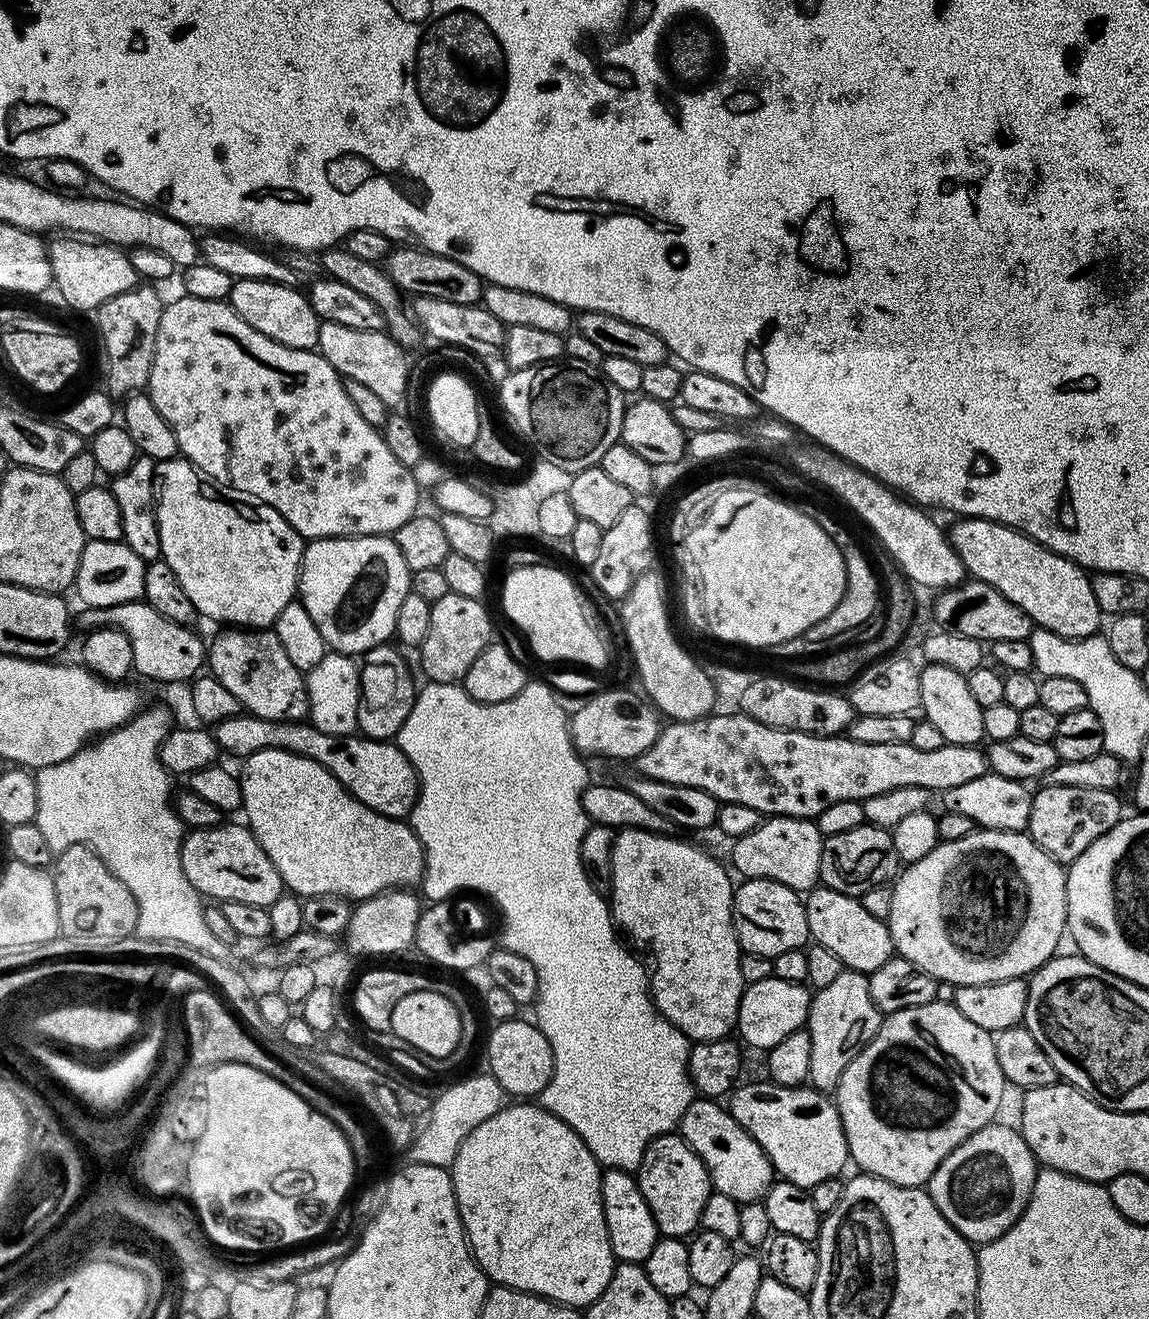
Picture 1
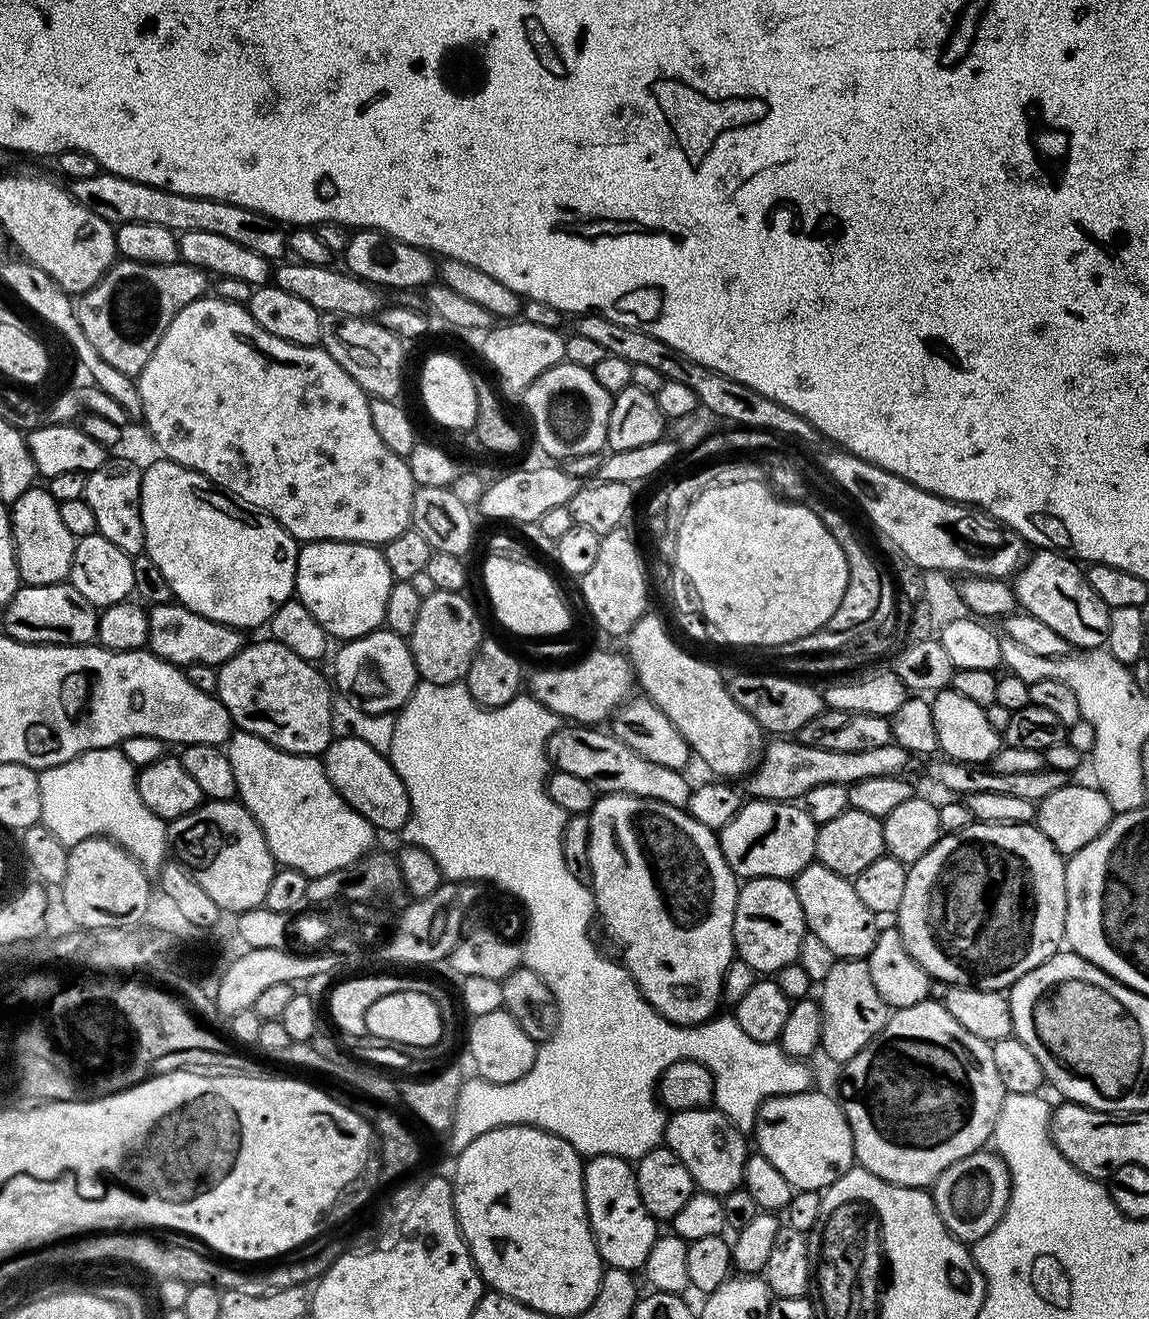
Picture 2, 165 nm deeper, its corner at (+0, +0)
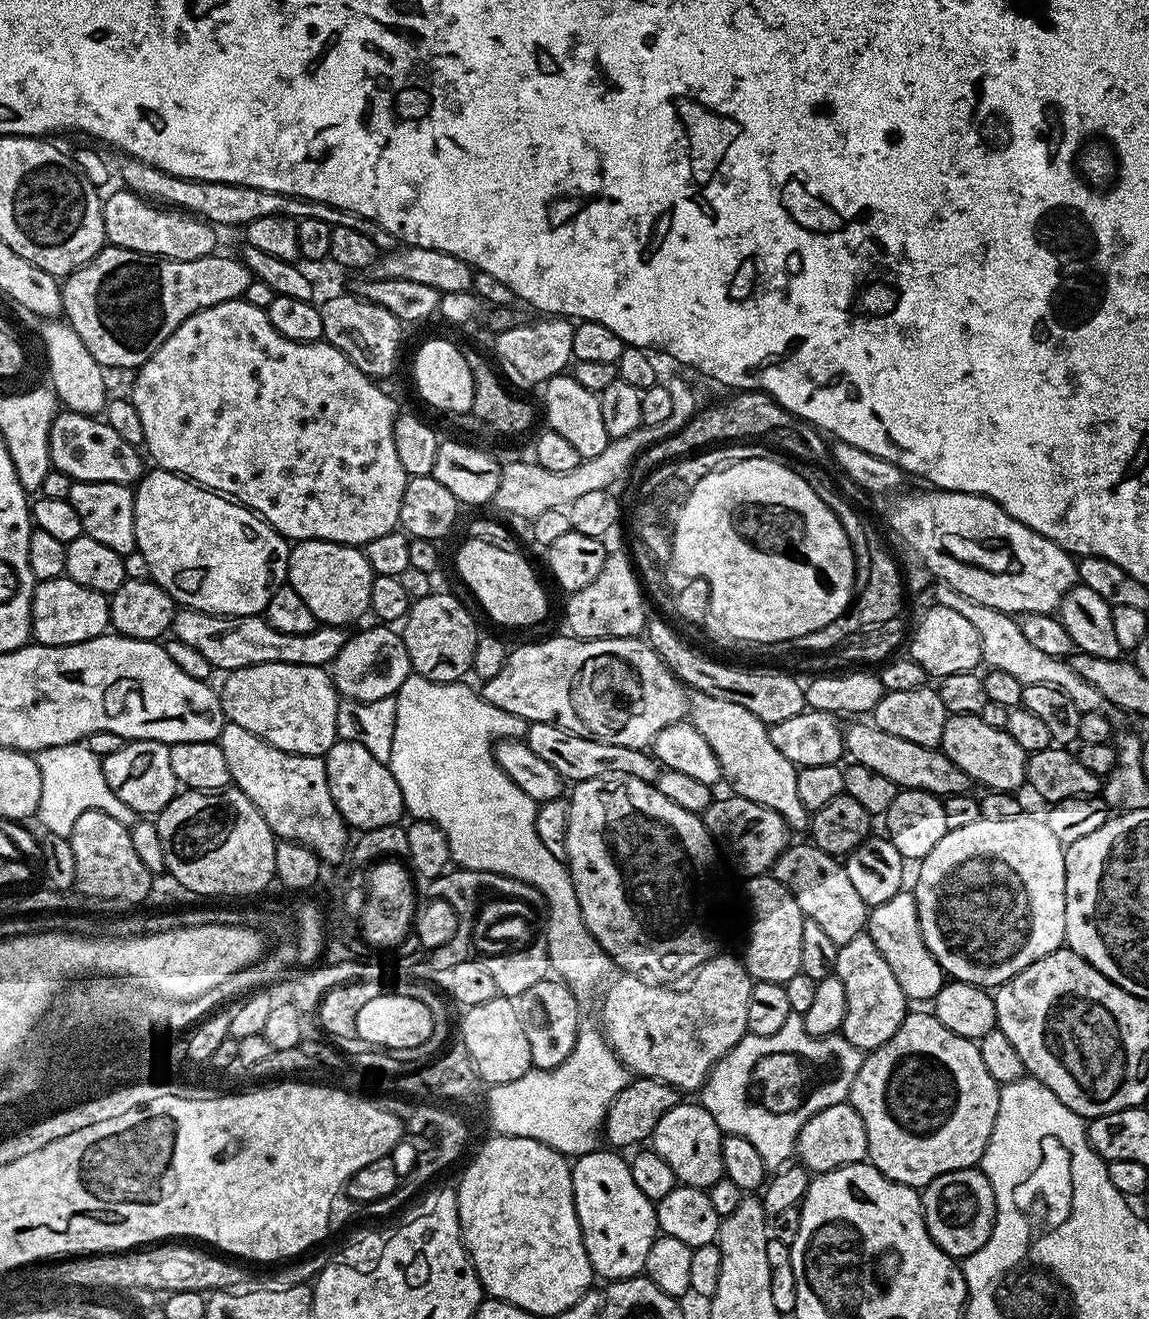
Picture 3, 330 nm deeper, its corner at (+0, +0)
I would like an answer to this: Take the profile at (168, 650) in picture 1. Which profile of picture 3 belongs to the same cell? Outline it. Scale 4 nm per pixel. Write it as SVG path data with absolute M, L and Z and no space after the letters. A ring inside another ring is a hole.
M186 607L177 611L170 632L178 642L186 642L186 646L198 650L198 654L210 658L213 669L224 668L225 673L233 672L236 668L270 662L324 668L336 659L338 650L342 650L346 639L345 629L340 626L318 626L310 634L295 636L274 630L274 626L264 621L263 615L211 616L209 612L199 612Z

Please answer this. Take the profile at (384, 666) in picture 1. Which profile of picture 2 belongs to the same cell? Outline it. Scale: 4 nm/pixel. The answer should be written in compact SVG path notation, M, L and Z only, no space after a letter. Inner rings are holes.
M375 631L356 640L341 643L340 653L336 656L336 680L340 683L339 691L349 700L359 704L362 711L369 712L374 717L399 713L405 702L412 697L412 691L416 689L418 683L414 658L408 648L407 639L389 631L385 631L384 636L380 635L379 631Z

